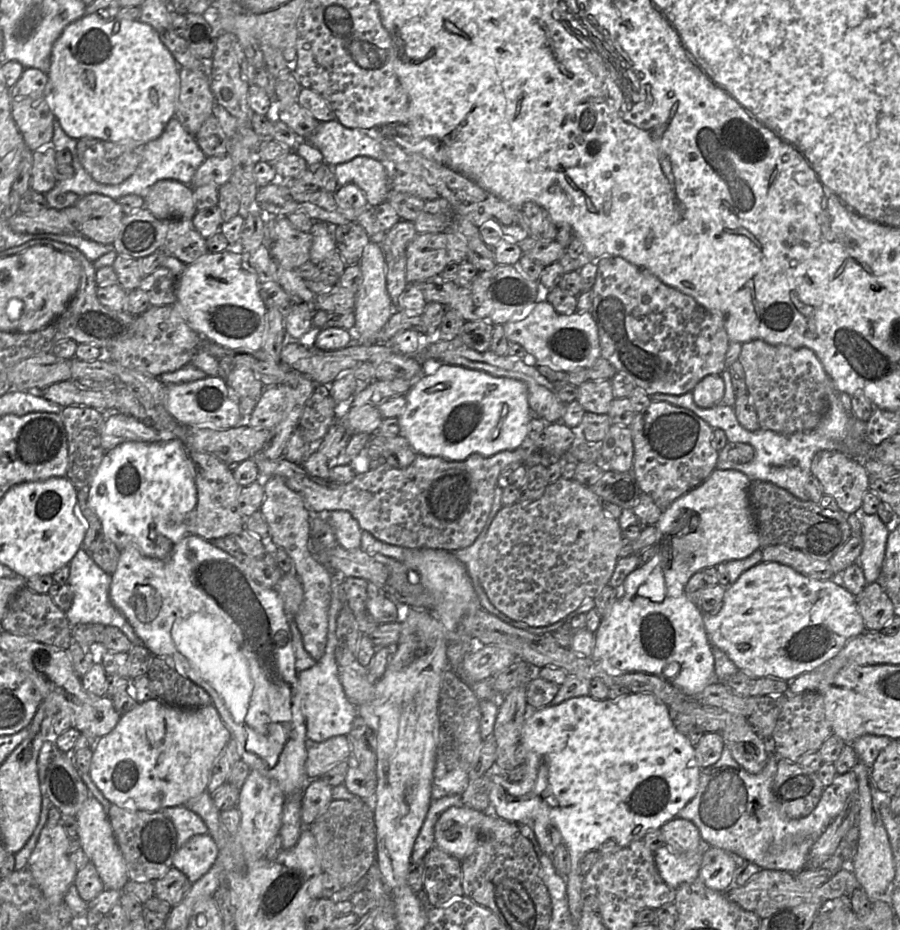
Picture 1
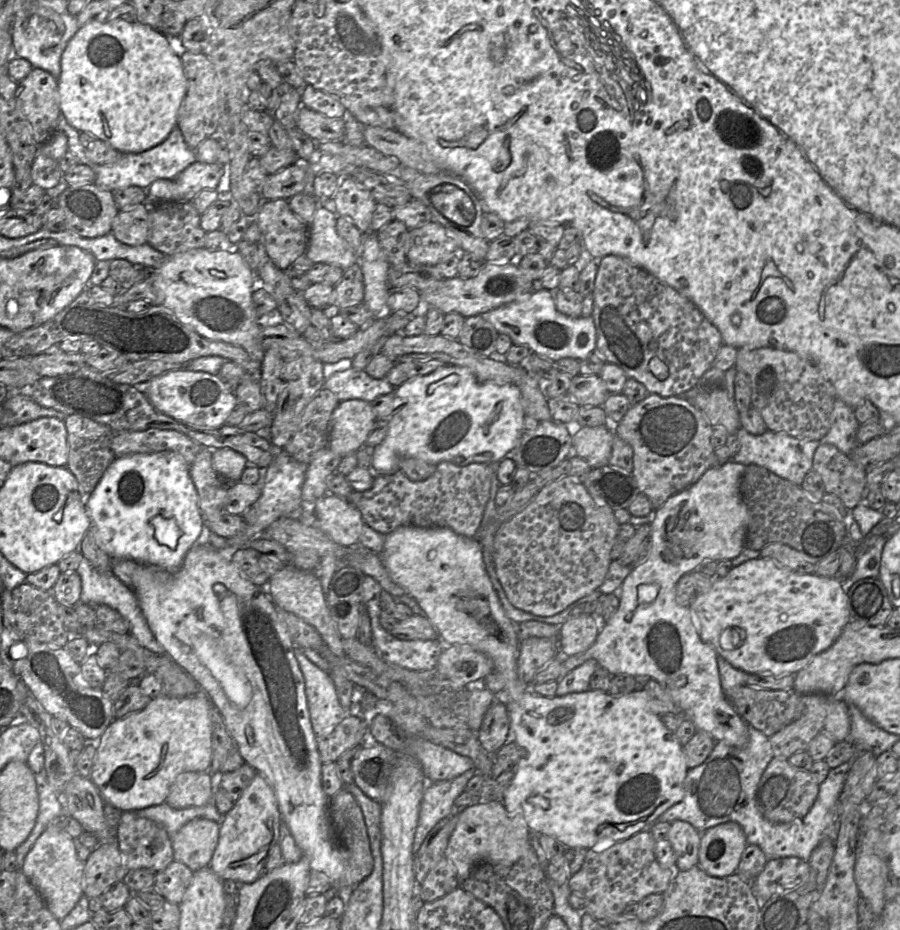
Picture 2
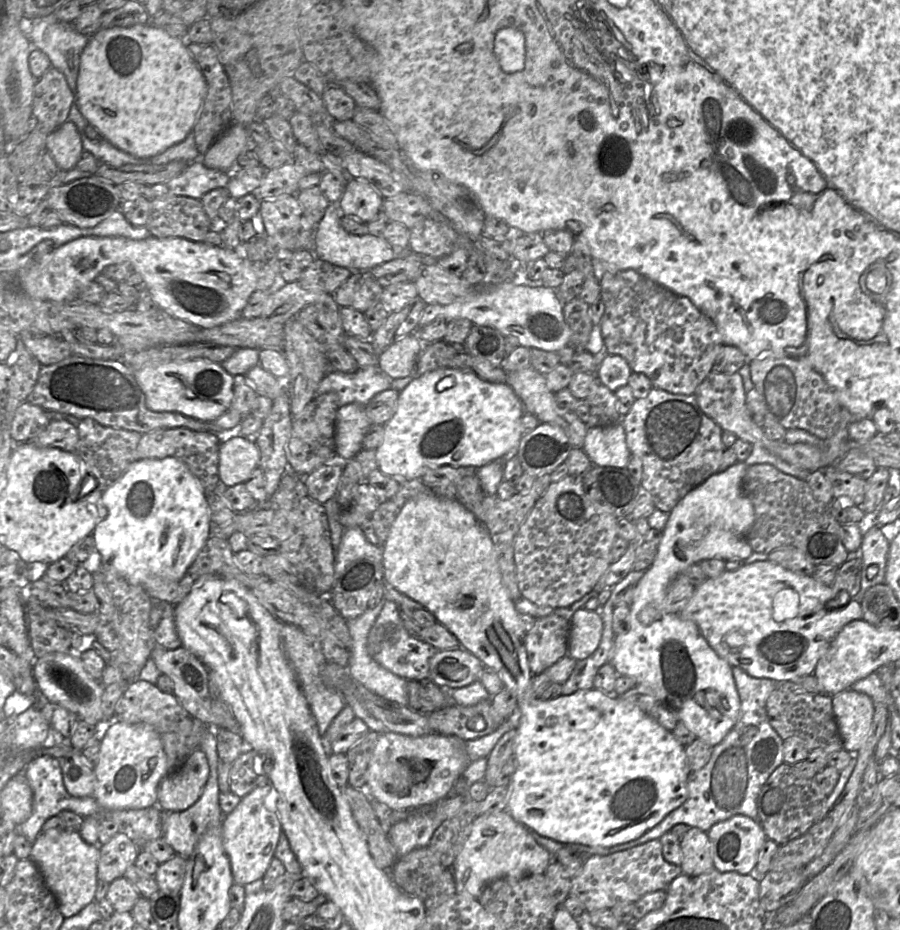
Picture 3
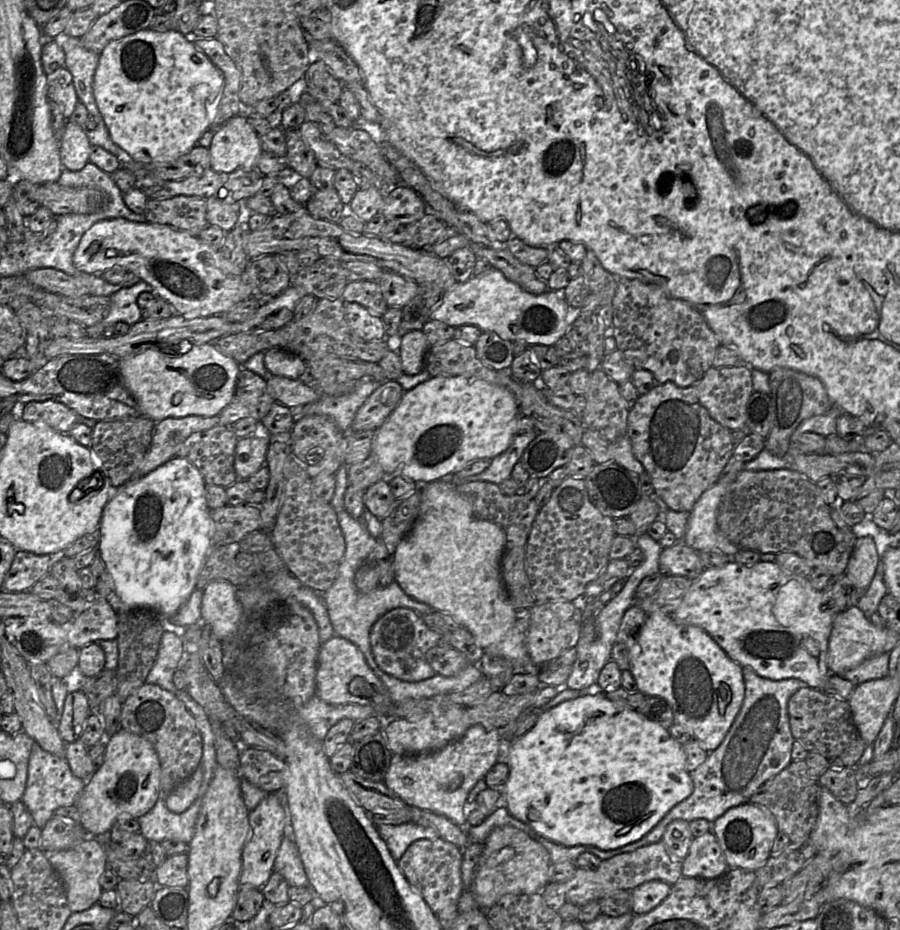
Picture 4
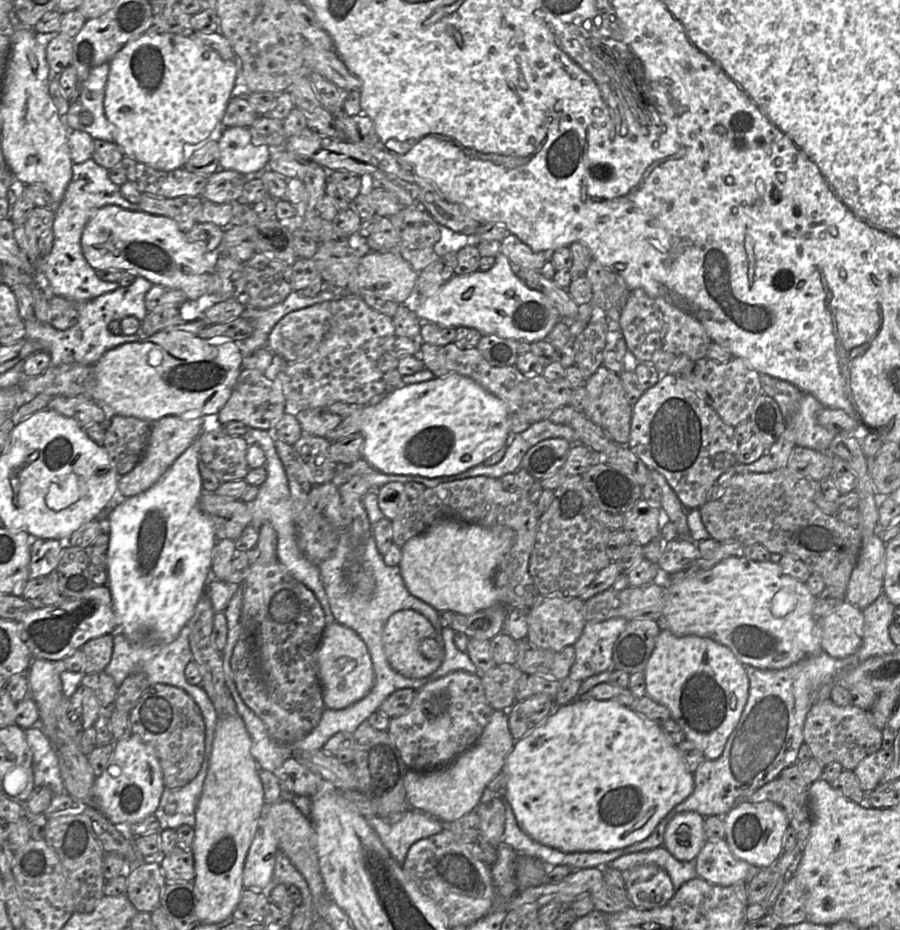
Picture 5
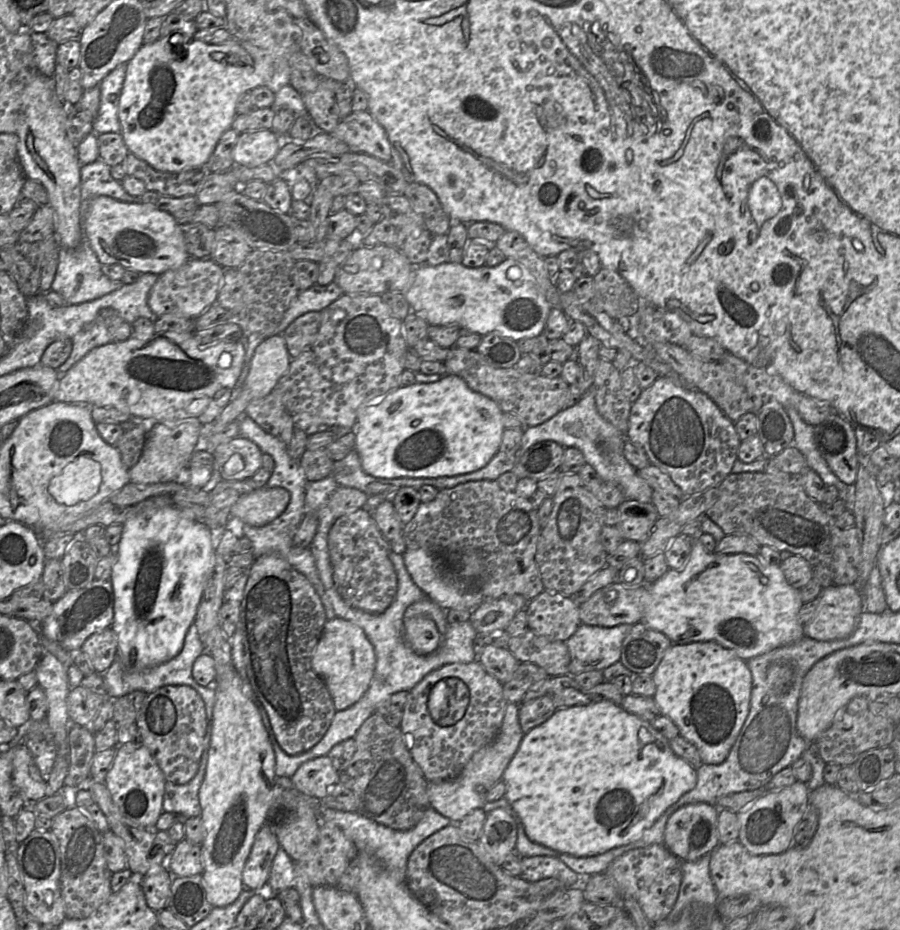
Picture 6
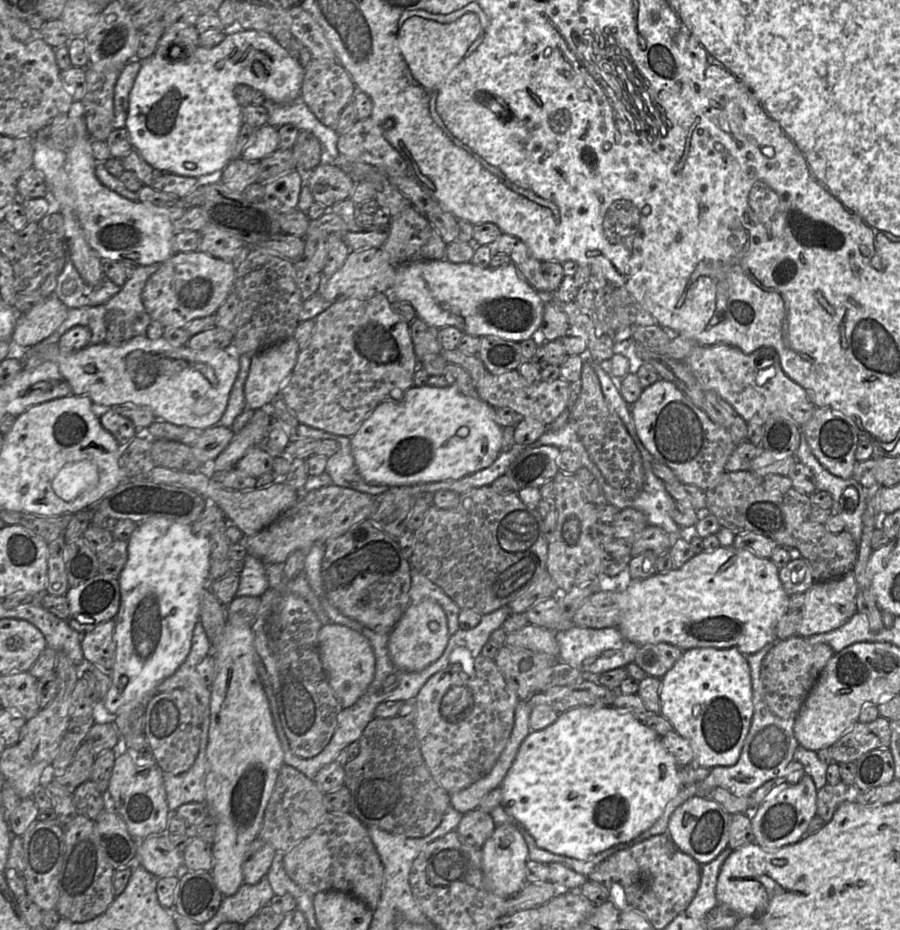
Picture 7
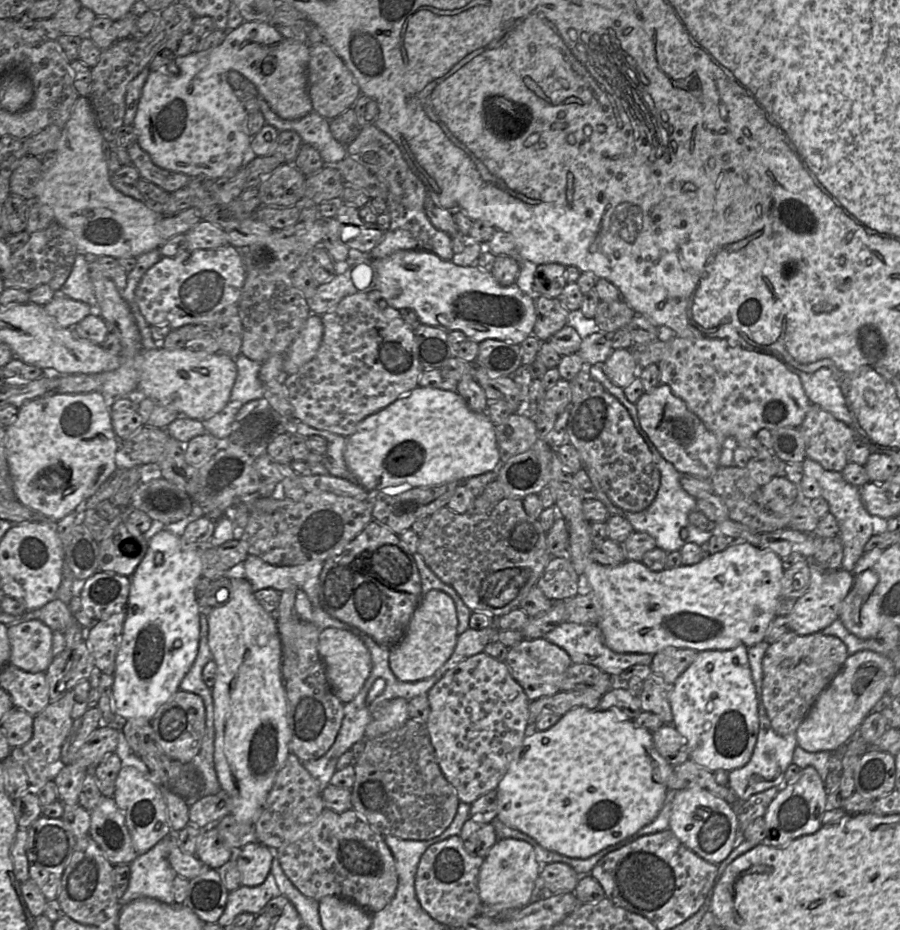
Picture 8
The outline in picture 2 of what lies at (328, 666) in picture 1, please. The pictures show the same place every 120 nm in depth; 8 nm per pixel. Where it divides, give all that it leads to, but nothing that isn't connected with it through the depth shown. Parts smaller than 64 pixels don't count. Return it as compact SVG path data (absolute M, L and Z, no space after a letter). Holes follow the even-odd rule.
M296 647L295 656L304 678L313 731L316 736L326 735L344 720L350 711L341 706L330 673L314 665L300 647Z

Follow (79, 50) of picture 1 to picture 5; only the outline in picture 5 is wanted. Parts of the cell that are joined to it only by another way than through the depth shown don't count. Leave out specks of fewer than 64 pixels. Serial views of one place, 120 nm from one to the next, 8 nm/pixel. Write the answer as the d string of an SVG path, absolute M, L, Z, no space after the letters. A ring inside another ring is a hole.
M145 32L122 47L110 60L109 67L104 111L114 128L115 143L125 156L162 171L183 168L190 156L209 141L233 97L239 71L236 58L225 60L192 35L172 32Z

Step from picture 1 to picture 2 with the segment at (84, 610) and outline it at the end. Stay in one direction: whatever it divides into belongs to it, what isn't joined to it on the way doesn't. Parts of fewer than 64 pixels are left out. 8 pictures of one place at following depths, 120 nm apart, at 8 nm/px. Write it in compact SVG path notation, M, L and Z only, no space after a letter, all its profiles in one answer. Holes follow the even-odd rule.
M84 557L76 572L81 579L80 603L91 606L107 605L116 610L129 624L129 632L144 648L158 655L164 655L165 650L151 632L138 604L137 597L131 587L117 579L112 572L99 572Z

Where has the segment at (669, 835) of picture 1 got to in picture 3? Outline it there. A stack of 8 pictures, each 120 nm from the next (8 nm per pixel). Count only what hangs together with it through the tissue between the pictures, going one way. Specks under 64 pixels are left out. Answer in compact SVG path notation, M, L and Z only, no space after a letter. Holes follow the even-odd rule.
M690 827L680 839L682 861L679 865L682 873L699 876L714 870L711 845L707 832Z

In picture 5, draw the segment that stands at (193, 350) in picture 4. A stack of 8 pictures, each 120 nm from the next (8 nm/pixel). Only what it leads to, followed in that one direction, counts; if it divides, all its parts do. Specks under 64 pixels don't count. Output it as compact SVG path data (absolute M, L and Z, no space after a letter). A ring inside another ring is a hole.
M184 330L159 331L104 353L93 365L88 396L105 406L113 415L135 417L149 423L165 416L216 417L231 396L242 369L243 355L239 345L228 337L205 339Z

